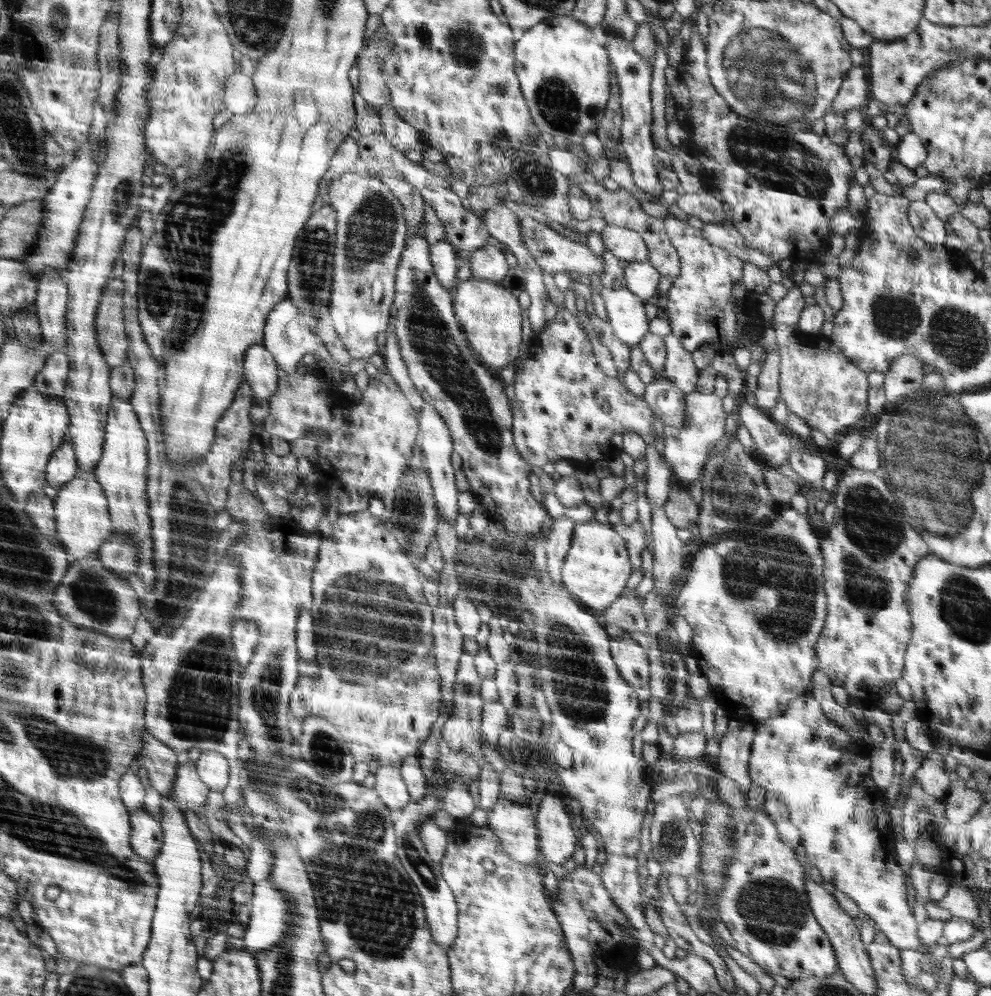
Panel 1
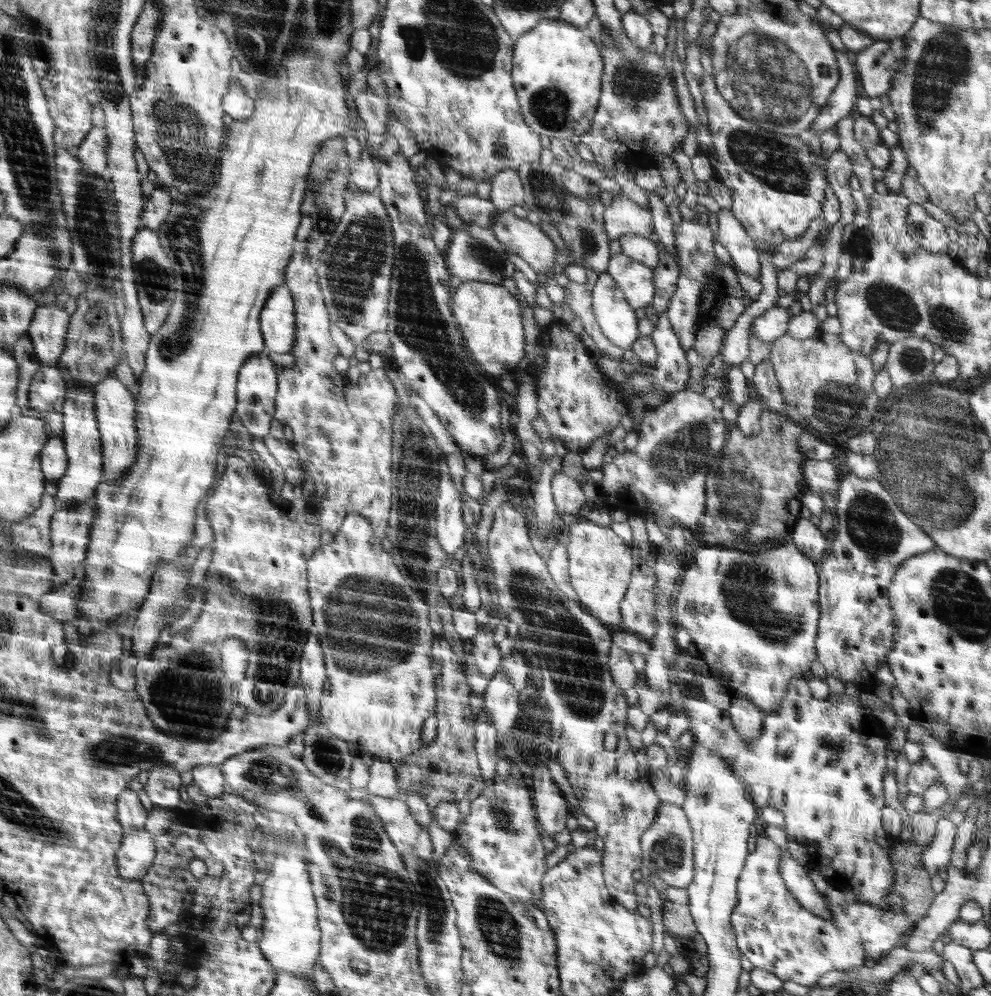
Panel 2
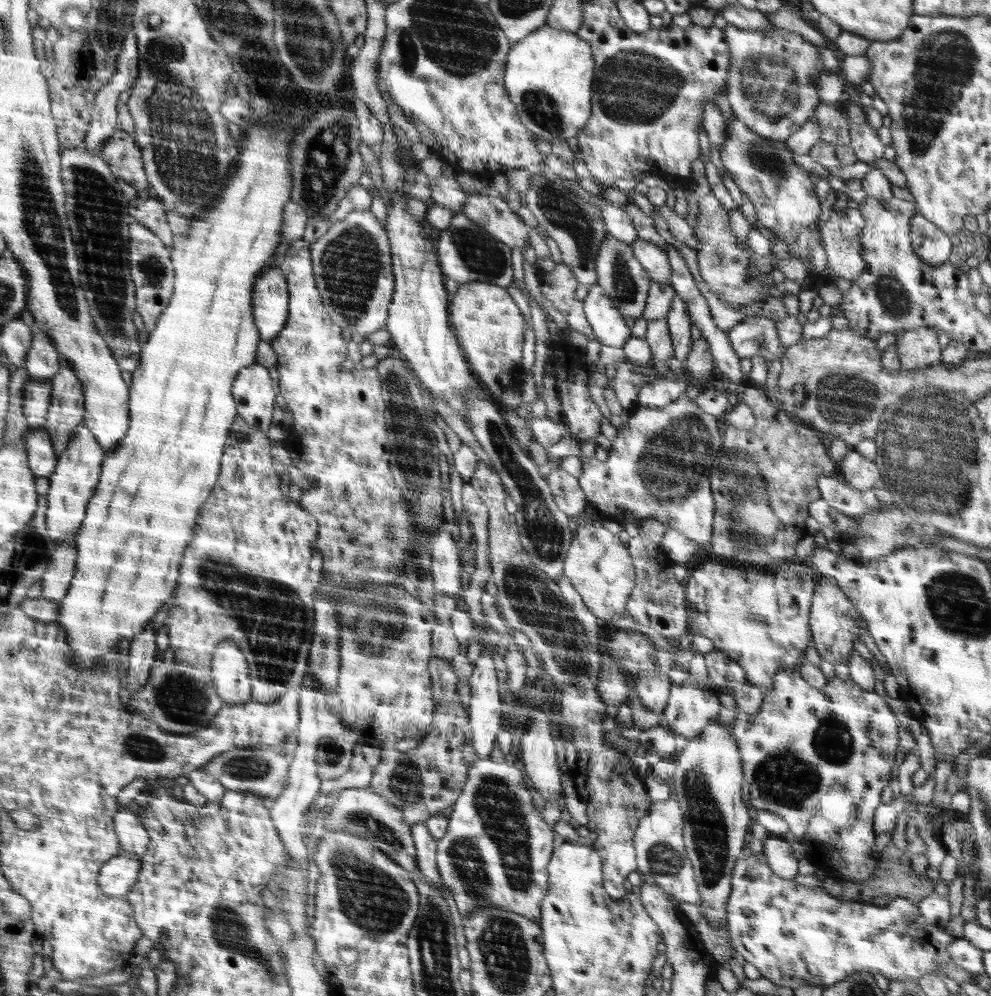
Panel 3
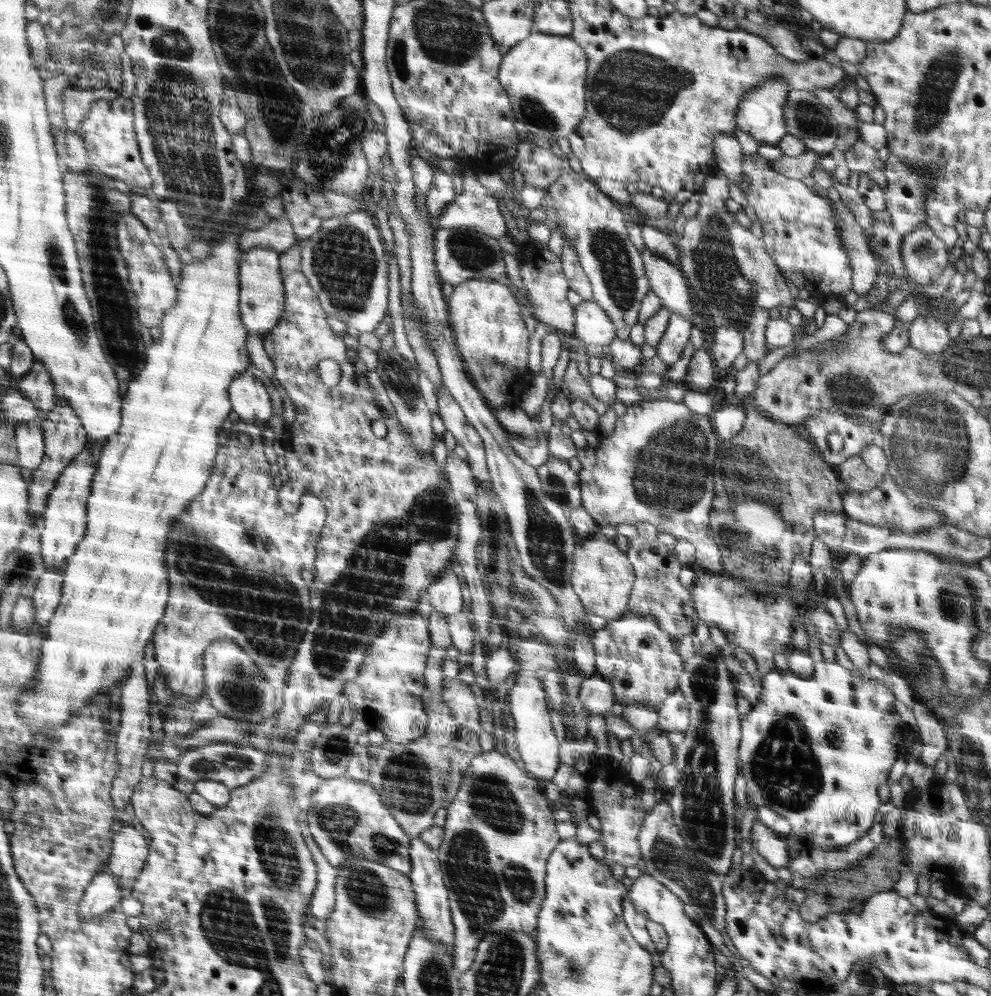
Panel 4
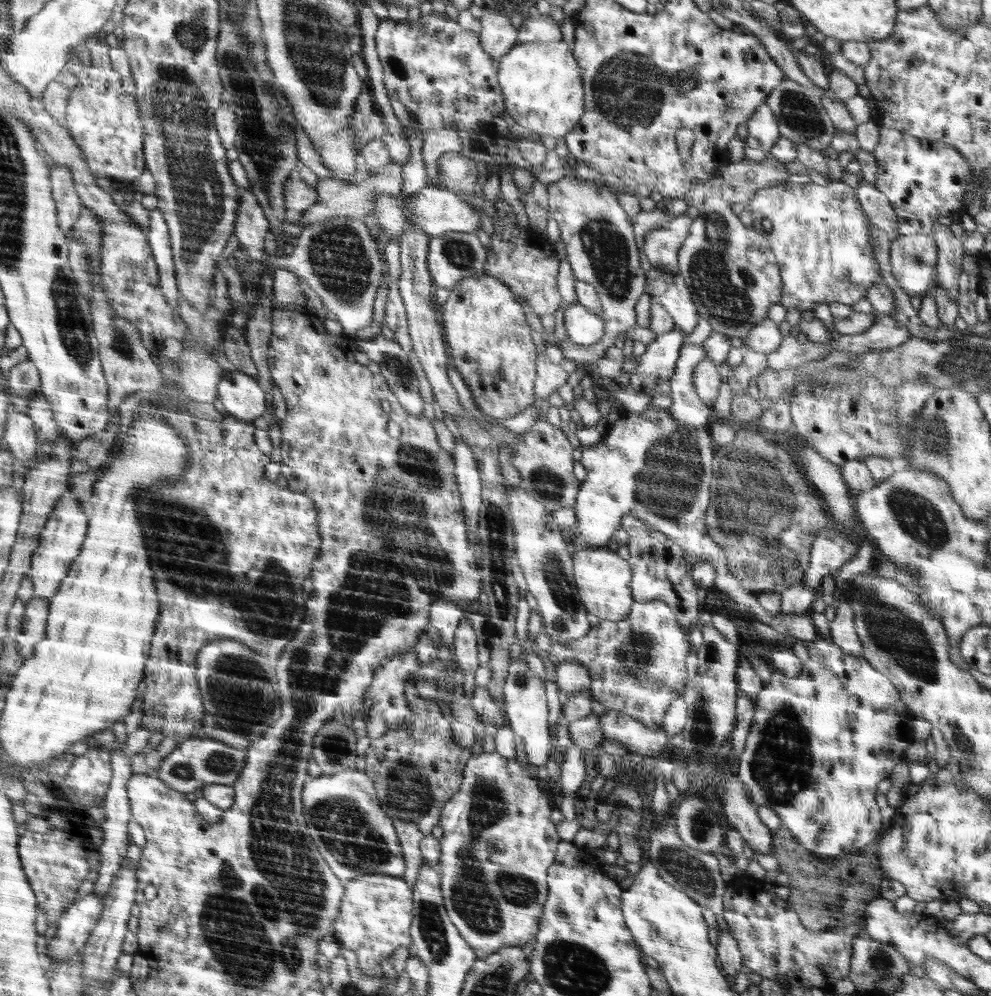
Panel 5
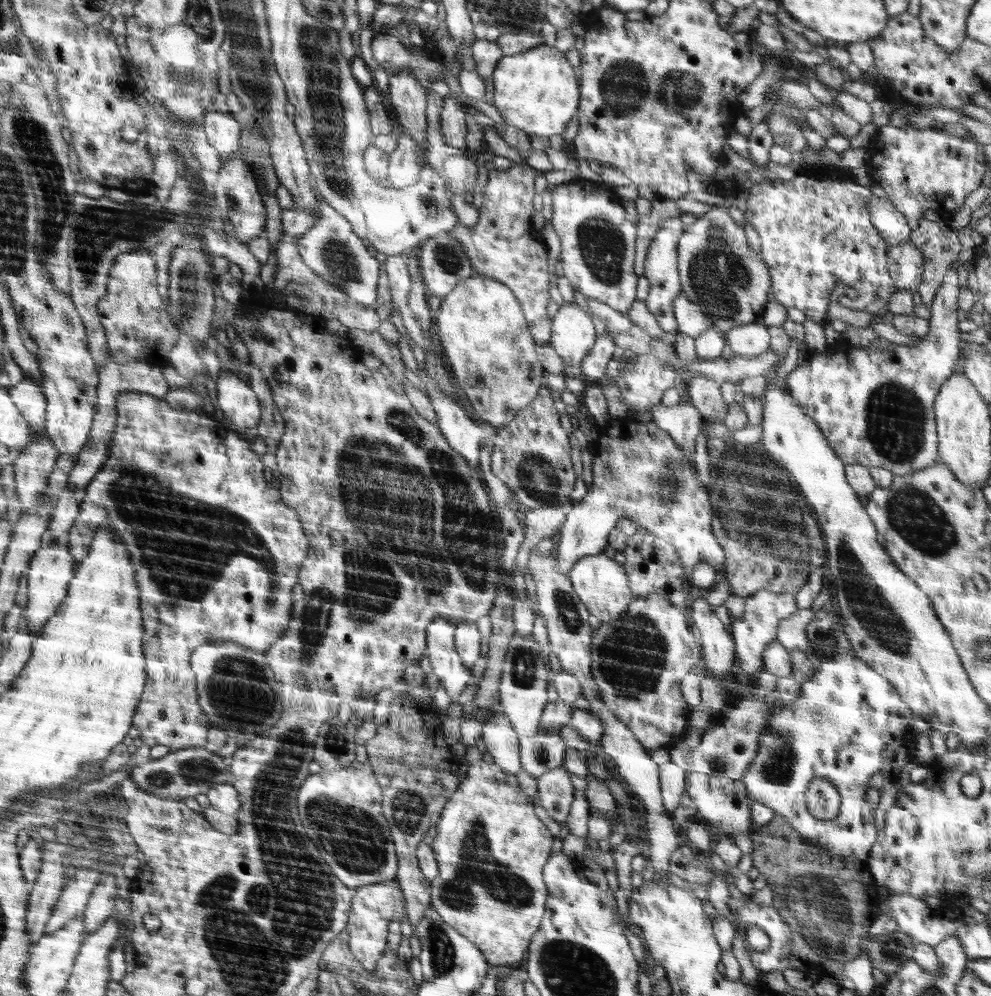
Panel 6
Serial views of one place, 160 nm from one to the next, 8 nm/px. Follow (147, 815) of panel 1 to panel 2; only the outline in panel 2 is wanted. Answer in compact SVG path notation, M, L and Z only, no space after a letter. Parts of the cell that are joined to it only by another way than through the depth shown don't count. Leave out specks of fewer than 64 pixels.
M128 830L124 833L123 844L116 859L119 872L127 880L141 879L152 866L156 856L154 835L144 830Z

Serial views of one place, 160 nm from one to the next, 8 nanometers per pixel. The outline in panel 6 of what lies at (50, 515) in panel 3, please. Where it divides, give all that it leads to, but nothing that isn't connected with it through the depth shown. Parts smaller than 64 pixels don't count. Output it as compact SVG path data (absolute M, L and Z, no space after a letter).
M43 539L40 550L31 562L26 572L25 583L30 595L30 602L25 609L25 621L29 624L32 633L40 634L47 620L56 614L60 603L67 598L67 591L70 590L70 582L74 578L76 562L74 555L70 552L68 540Z

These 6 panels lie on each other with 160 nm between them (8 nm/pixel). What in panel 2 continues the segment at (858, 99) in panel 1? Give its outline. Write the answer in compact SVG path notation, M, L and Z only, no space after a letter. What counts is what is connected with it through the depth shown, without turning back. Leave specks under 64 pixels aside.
M836 51L836 55L842 78L830 96L827 106L823 108L821 114L816 118L814 127L810 127L808 132L804 133L804 140L810 140L814 135L820 136L825 130L833 128L841 118L850 115L854 104L857 104L859 96L854 66L850 63L846 53Z

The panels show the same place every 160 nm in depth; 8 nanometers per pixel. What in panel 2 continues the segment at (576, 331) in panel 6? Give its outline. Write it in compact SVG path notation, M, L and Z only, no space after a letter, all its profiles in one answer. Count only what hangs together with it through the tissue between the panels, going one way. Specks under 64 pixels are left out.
M605 270L599 275L594 294L595 319L608 337L620 348L628 348L638 340L638 318L624 293L616 288L614 277Z

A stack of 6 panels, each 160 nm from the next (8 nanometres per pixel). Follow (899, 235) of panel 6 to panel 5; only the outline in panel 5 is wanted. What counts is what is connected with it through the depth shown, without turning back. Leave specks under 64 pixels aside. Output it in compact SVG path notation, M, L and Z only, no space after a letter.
M864 180L859 184L856 196L867 219L870 219L876 228L896 238L898 236L896 234L896 231L898 231L898 218L896 218L894 209L886 196L879 192L875 186L870 186Z

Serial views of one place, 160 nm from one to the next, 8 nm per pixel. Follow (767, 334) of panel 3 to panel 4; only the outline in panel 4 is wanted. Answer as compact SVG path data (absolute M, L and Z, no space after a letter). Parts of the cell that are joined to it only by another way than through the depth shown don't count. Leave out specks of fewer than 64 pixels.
M718 327L709 353L718 368L732 370L736 356L743 352L743 336L734 327Z

